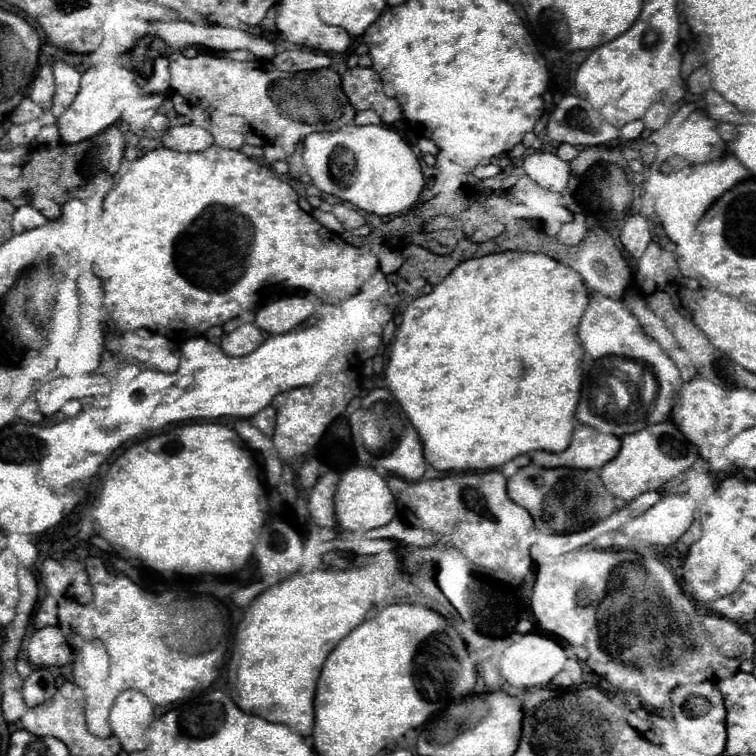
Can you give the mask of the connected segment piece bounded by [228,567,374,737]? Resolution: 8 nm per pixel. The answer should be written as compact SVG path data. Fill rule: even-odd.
M348 567L348 569L316 569L316 571L310 571L310 573L296 573L268 589L264 589L248 607L246 615L244 615L244 621L240 623L240 629L238 629L238 643L234 645L234 653L232 653L232 659L230 659L230 665L228 667L236 667L236 679L234 679L234 693L238 697L238 707L246 713L256 713L260 717L264 717L266 721L274 721L274 723L284 723L288 725L292 731L308 737L312 735L314 731L314 695L316 695L316 681L320 679L320 669L328 657L328 653L332 653L332 649L356 627L364 621L366 613L374 607L374 589L372 589L372 581L370 581L370 575L366 569L362 567Z

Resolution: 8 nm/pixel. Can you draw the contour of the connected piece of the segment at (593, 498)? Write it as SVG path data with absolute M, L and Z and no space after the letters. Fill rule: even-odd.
M534 461L520 467L508 479L508 497L528 509L536 527L544 533L574 533L592 527L606 519L616 509L614 497L604 489L596 469L572 469L572 467L540 467Z

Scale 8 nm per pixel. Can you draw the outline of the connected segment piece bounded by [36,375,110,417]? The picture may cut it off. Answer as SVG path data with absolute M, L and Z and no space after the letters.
M80 375L80 377L56 377L42 383L36 391L36 401L40 411L50 417L62 409L70 399L106 395L110 391L110 381L104 375Z

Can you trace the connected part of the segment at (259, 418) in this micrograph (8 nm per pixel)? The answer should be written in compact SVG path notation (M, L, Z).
M268 405L268 407L264 407L260 413L256 413L254 417L250 417L248 421L250 421L250 425L254 425L256 429L260 429L262 433L266 433L266 435L272 437L272 433L276 431L276 409L274 409L272 405Z

